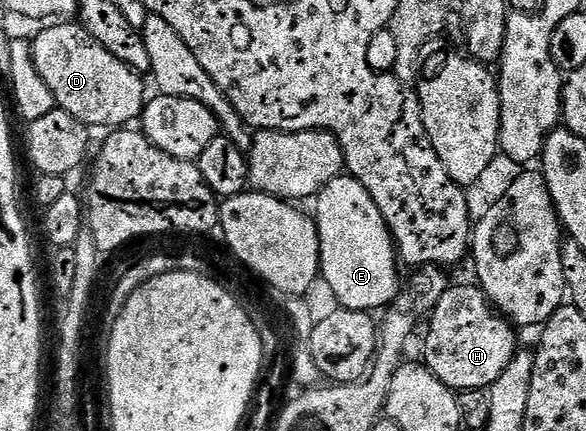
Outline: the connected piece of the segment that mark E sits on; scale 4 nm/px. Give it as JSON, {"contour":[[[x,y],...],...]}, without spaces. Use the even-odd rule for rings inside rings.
{"contour":[[[340,174],[338,176],[335,176],[333,179],[331,179],[330,182],[328,182],[328,184],[326,184],[326,186],[324,186],[322,190],[320,190],[317,199],[314,201],[314,204],[315,204],[315,212],[313,211],[313,219],[315,223],[319,225],[319,266],[321,269],[321,280],[322,283],[324,282],[327,283],[328,290],[331,291],[333,295],[335,295],[336,301],[334,303],[338,305],[338,307],[340,308],[348,308],[349,310],[361,310],[362,312],[371,312],[372,310],[376,310],[375,308],[384,307],[383,309],[386,309],[388,306],[391,306],[391,305],[386,306],[386,304],[393,303],[395,300],[395,295],[397,295],[399,292],[399,268],[401,269],[401,264],[400,261],[397,259],[397,249],[395,247],[395,240],[391,236],[391,231],[389,230],[389,226],[385,221],[383,221],[383,215],[381,214],[381,210],[377,210],[377,202],[373,202],[373,198],[369,194],[369,190],[365,190],[365,186],[361,186],[361,182],[355,179],[354,176],[350,174]]]}

